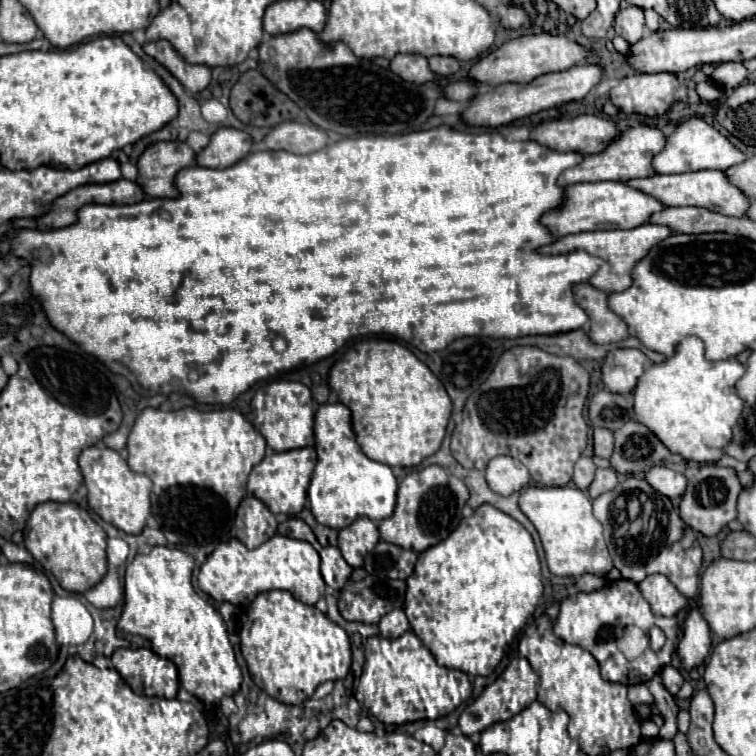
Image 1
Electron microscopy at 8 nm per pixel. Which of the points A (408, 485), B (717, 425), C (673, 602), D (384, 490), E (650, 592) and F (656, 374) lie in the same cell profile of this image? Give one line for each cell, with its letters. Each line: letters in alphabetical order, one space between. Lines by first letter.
A
B F
C E
D

